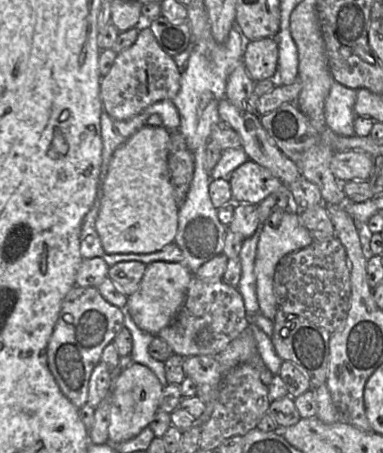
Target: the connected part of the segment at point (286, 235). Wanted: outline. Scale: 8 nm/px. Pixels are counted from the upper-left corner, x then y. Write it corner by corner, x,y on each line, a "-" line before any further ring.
287,209
274,212
260,227
254,273
256,277
256,296
259,312
270,320
276,314
276,297
273,289
275,268
282,257
296,250
305,248
313,242
309,231
302,225
297,212

